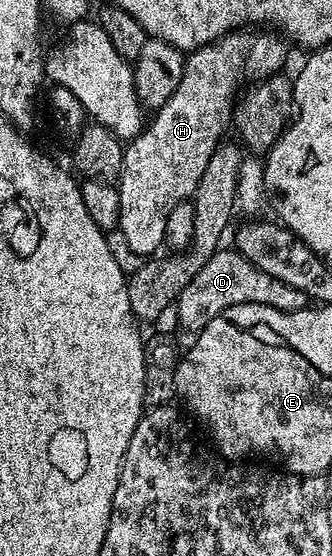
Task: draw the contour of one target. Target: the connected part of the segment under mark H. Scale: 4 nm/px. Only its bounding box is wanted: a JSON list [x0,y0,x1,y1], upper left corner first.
[116,27,287,259]

